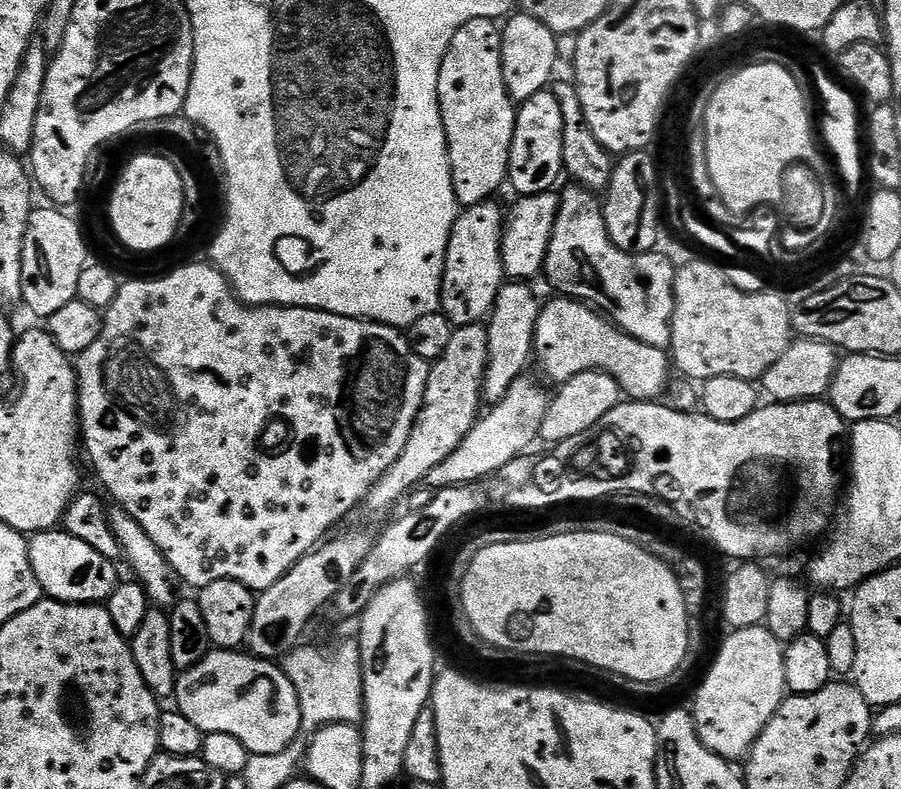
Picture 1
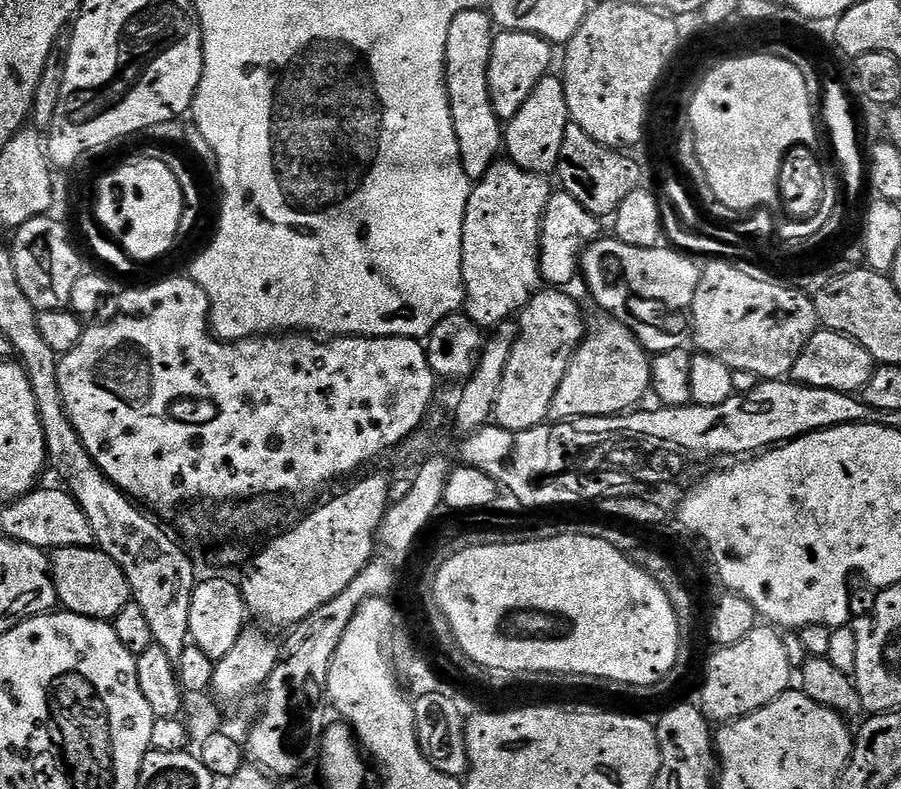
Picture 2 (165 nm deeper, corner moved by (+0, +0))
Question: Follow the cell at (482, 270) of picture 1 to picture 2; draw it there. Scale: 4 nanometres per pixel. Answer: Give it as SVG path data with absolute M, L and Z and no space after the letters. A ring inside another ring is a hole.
M507 158L497 159L496 163L486 170L484 177L472 185L472 193L466 202L466 218L462 222L462 282L464 283L463 315L474 321L482 330L495 330L501 324L509 323L513 318L519 317L520 312L530 302L530 298L541 287L540 279L540 231L542 218L546 214L546 206L550 202L554 191L553 185L547 184L545 177L539 172L527 172L512 163Z

